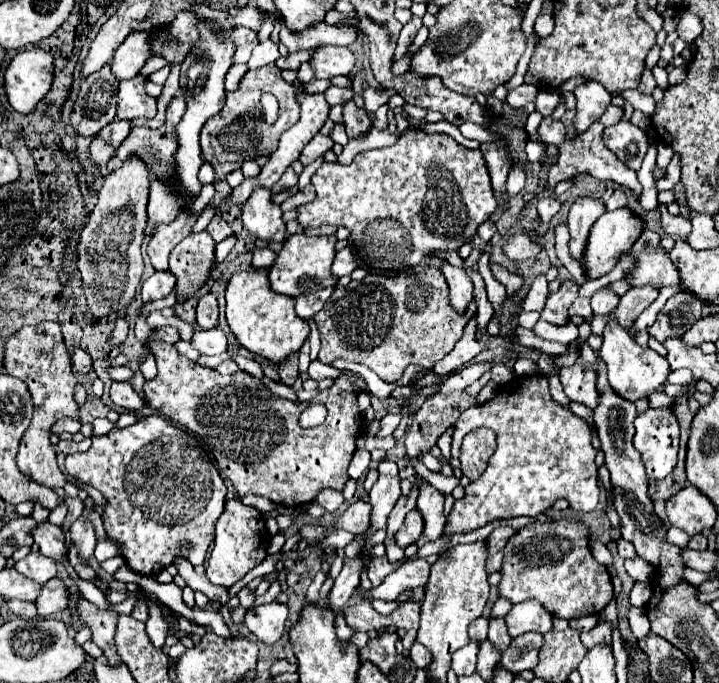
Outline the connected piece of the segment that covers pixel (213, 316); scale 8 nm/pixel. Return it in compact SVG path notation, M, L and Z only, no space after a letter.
M205 294L201 300L199 300L199 306L197 306L197 324L201 330L211 330L217 326L217 298L215 294Z

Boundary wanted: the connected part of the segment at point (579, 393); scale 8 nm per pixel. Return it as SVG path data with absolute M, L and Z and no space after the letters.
M575 364L559 370L561 384L571 402L579 402L591 410L599 404L597 394L597 368L591 364Z

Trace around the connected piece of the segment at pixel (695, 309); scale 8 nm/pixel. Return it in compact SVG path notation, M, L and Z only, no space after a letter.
M677 292L659 312L649 334L659 342L685 334L701 318L701 300L691 292Z

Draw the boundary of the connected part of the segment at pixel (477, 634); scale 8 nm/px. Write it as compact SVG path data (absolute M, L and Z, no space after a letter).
M477 618L477 620L469 626L469 636L471 636L473 640L485 640L485 638L487 638L487 624L489 624L487 618Z

